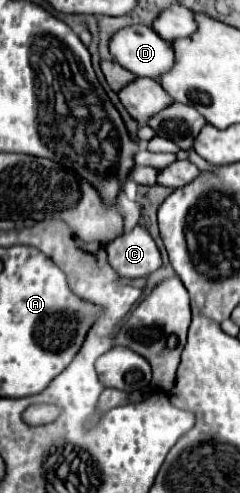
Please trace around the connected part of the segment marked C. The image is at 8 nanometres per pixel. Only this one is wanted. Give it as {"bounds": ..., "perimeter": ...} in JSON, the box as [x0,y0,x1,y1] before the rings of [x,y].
{"bounds":[106,225,162,277],"perimeter":[[[140,225],[108,243],[106,253],[110,267],[122,277],[148,277],[162,267],[162,257],[154,239]]]}

